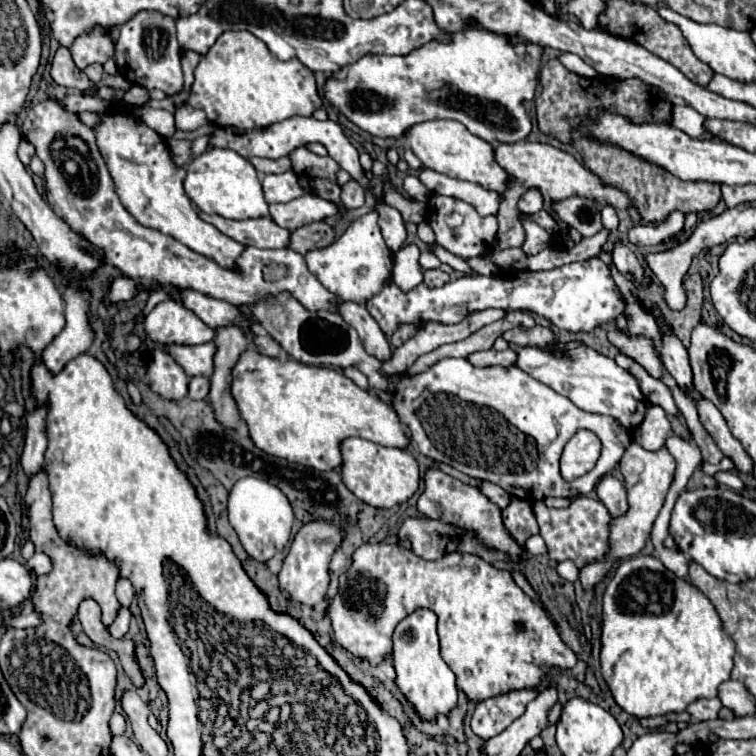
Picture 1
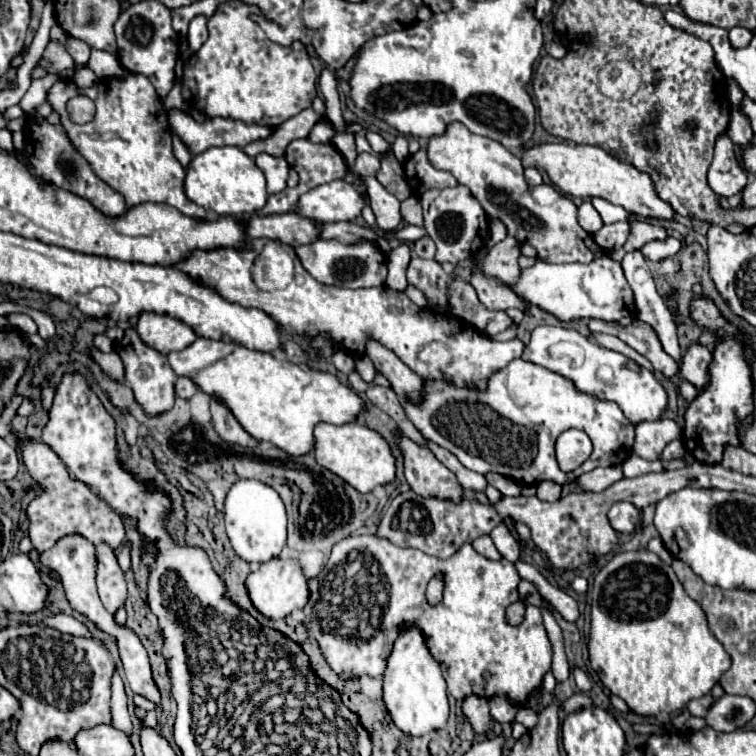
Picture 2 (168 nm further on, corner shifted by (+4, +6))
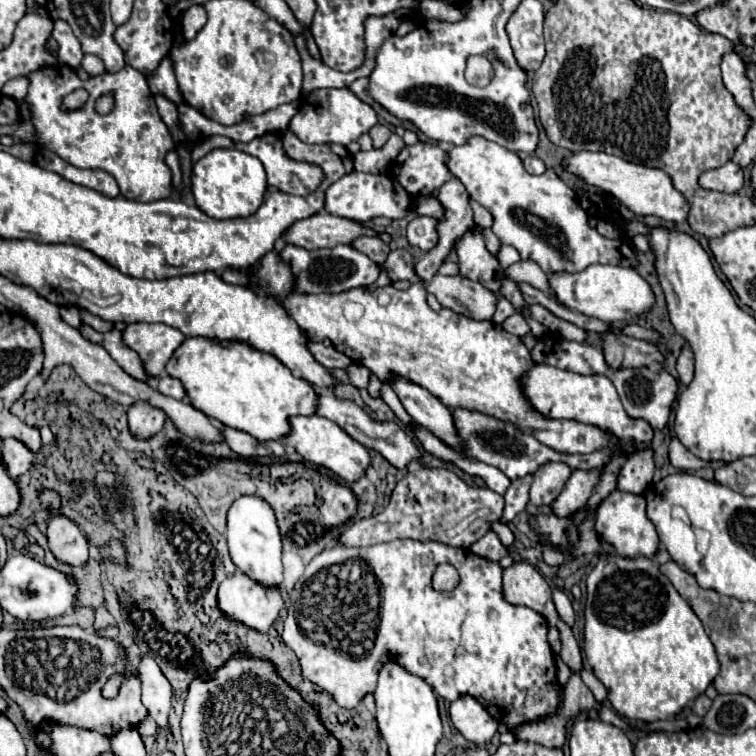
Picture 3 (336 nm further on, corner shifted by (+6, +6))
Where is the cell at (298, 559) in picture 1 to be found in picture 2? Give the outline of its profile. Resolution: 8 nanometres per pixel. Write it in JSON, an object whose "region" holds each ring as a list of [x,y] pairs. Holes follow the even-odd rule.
{"region":[[[272,559],[268,563],[262,563],[256,571],[252,571],[244,585],[248,591],[248,597],[252,601],[252,605],[258,609],[258,613],[262,613],[266,619],[284,619],[286,615],[290,615],[294,609],[302,609],[308,599],[310,599],[310,591],[306,587],[306,577],[298,565],[296,559]]]}

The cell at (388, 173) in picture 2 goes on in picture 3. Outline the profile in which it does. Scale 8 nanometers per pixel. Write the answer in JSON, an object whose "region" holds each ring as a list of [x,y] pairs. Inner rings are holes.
{"region":[[[374,125],[368,133],[370,133],[372,141],[374,141],[374,149],[380,149],[380,147],[384,147],[384,143],[388,141],[388,137],[390,137],[392,131],[386,125]]]}

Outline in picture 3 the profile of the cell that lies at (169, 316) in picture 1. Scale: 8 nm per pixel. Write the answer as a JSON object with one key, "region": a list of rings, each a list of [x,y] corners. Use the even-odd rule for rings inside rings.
{"region":[[[132,323],[124,329],[122,339],[126,347],[140,355],[146,371],[158,379],[186,335],[164,323]]]}

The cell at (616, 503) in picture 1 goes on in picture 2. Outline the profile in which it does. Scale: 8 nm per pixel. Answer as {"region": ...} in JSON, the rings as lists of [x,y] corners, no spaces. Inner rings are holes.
{"region":[[[626,501],[614,503],[608,513],[608,519],[610,519],[612,529],[618,533],[632,533],[640,529],[640,511],[632,503],[626,503]]]}

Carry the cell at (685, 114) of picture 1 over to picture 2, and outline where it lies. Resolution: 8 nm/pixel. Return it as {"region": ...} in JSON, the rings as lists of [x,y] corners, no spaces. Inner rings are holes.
{"region":[[[720,135],[716,141],[716,153],[708,169],[708,183],[720,197],[732,197],[748,183],[746,171],[742,171],[736,159],[734,143],[728,139],[728,135]]]}

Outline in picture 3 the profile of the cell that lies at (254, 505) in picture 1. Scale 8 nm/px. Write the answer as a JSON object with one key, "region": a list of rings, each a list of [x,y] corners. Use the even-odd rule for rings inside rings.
{"region":[[[242,495],[228,509],[228,549],[234,565],[258,583],[282,583],[282,537],[270,503],[258,495]]]}

